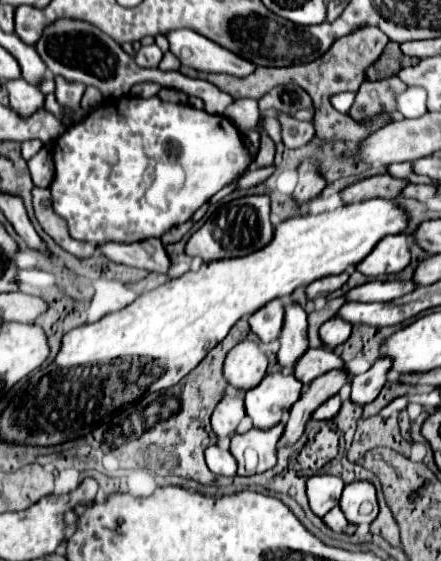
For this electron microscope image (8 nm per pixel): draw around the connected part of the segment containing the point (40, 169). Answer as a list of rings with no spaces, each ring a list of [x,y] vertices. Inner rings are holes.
[[[43,146],[31,160],[29,160],[29,170],[35,186],[49,188],[53,174],[55,174],[55,164],[53,164],[53,150],[49,146]]]

